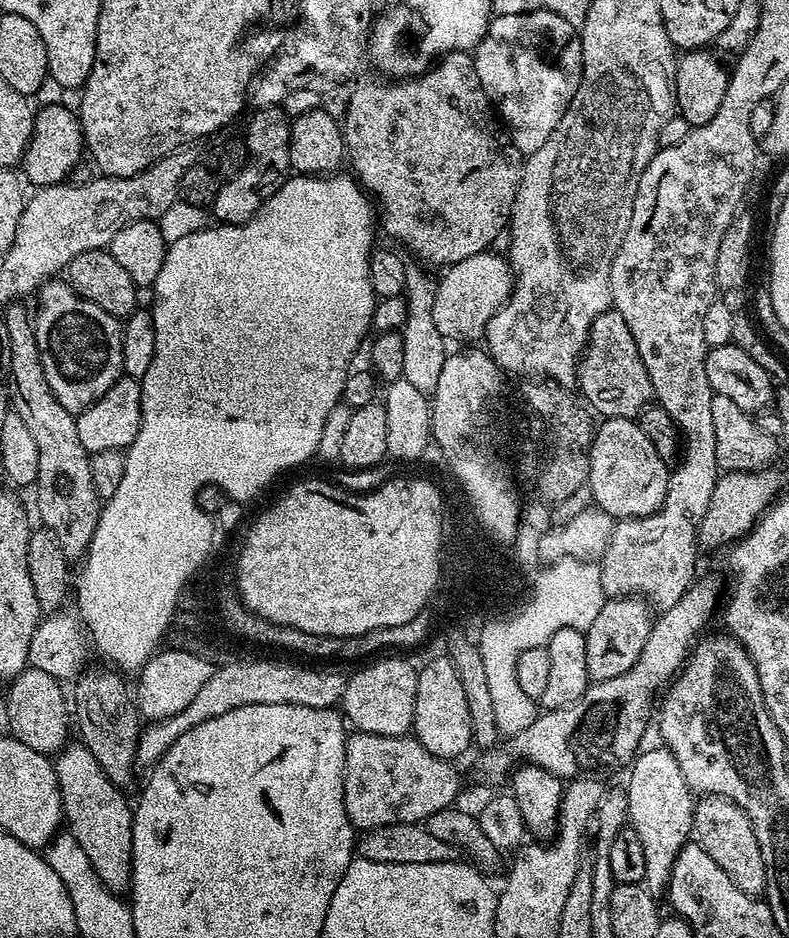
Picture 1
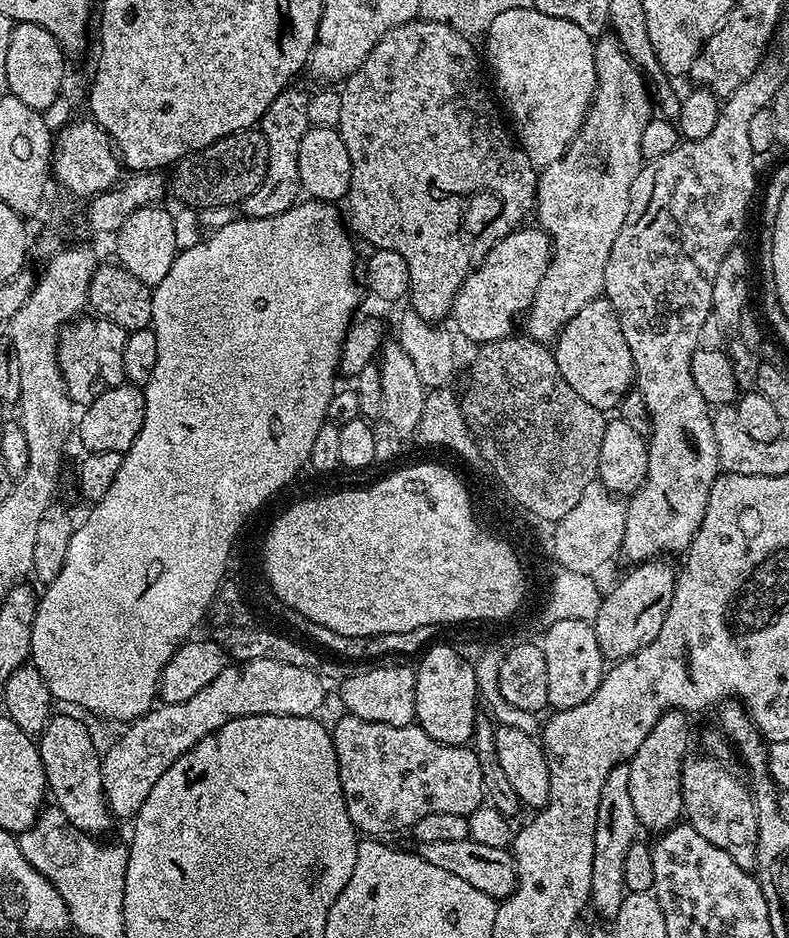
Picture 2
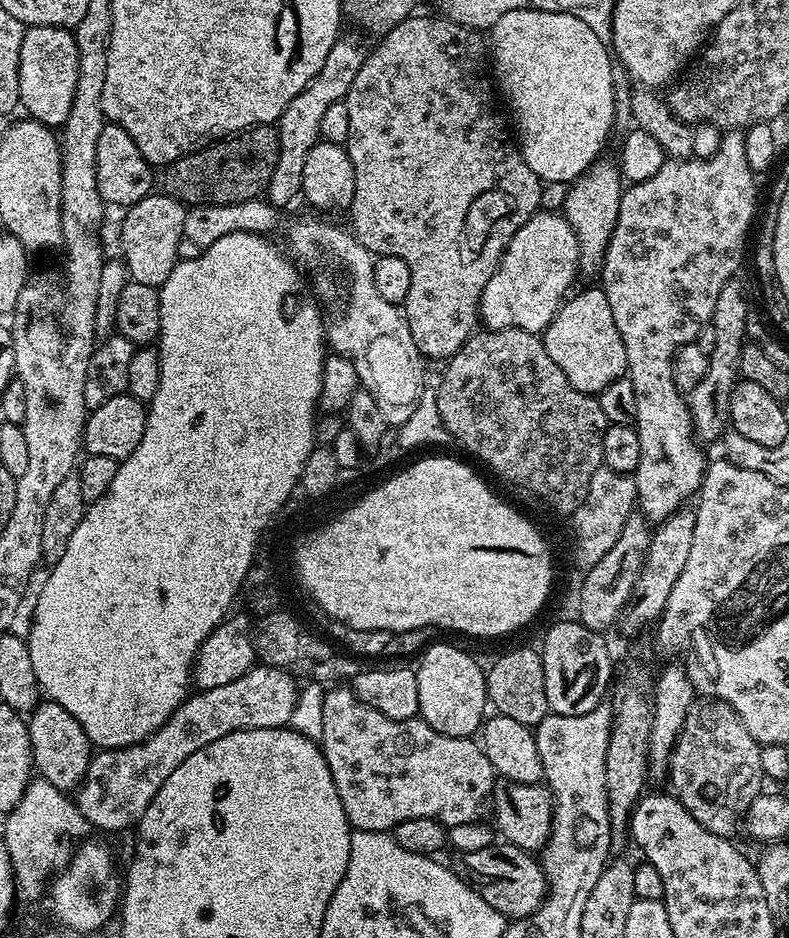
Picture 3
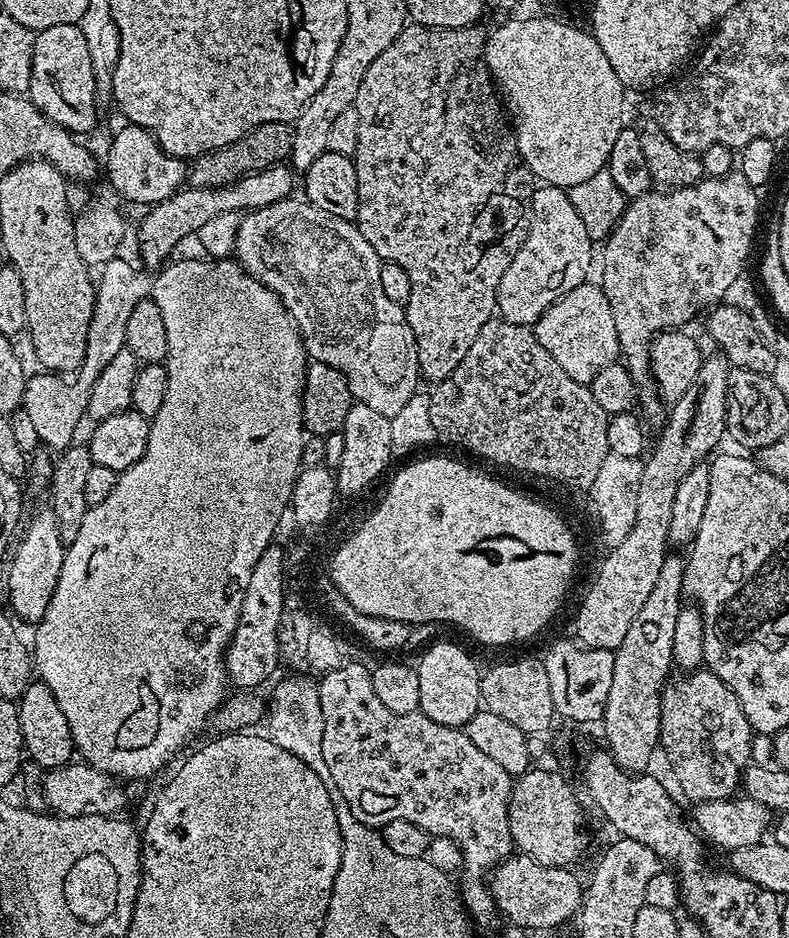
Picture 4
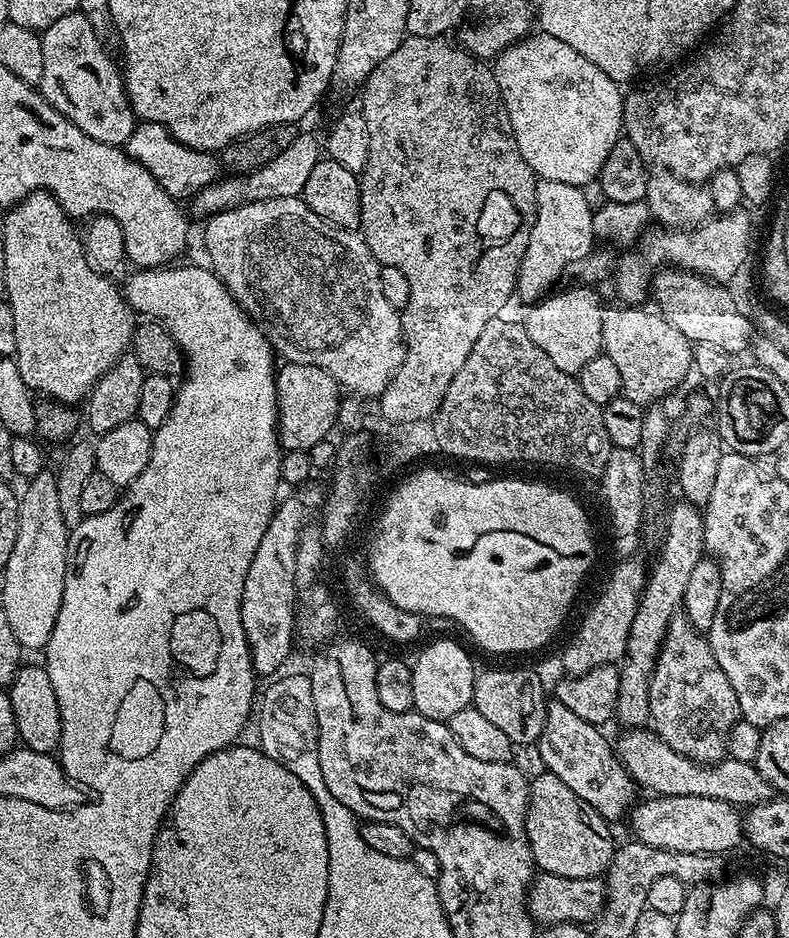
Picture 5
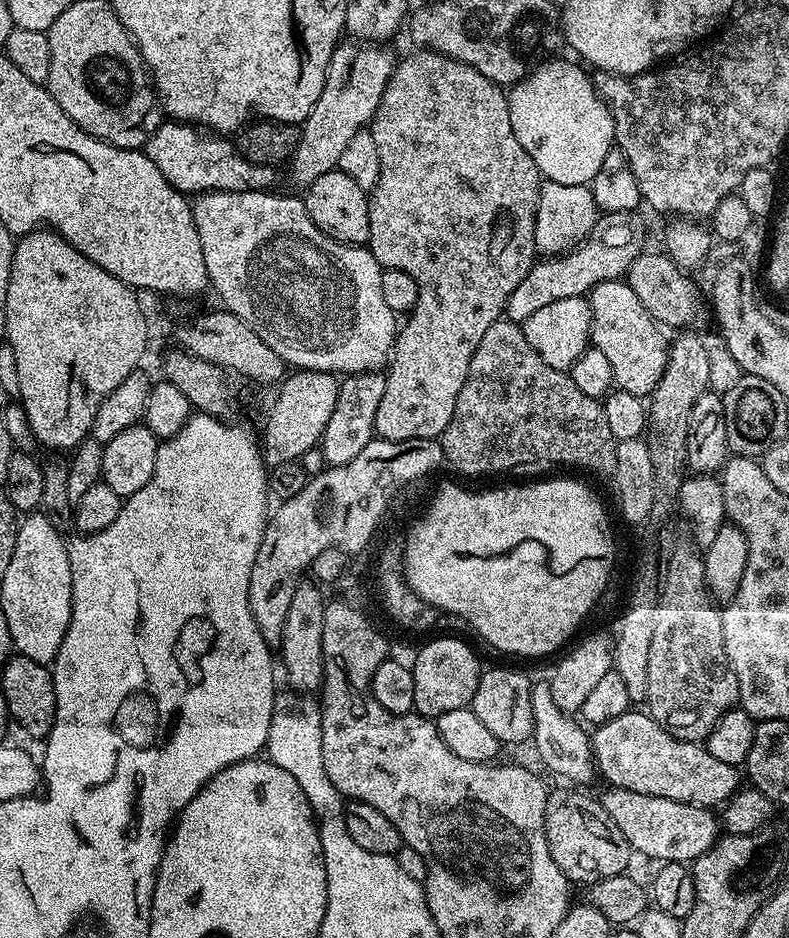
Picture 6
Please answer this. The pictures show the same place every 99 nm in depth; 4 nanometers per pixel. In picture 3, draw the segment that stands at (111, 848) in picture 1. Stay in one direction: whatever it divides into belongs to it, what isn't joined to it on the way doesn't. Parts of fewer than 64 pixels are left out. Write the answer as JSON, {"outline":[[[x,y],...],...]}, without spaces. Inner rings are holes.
{"outline":[[[45,699],[30,713],[27,722],[35,771],[62,792],[68,794],[79,789],[92,761],[94,746],[88,741],[86,730],[78,718],[74,718],[66,706],[58,706],[58,702]]]}

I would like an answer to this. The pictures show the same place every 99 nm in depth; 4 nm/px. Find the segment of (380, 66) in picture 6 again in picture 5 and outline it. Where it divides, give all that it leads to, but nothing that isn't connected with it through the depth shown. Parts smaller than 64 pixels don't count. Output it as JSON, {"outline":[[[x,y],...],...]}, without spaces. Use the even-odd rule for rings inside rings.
{"outline":[[[301,131],[295,138],[292,145],[274,162],[266,162],[262,170],[245,172],[243,174],[230,174],[216,183],[206,186],[199,194],[192,197],[190,207],[193,217],[201,216],[207,218],[225,212],[231,208],[237,208],[250,202],[266,202],[270,198],[294,198],[300,196],[306,186],[306,181],[310,179],[310,170],[314,170],[316,163],[322,158],[322,140],[310,133]]]}

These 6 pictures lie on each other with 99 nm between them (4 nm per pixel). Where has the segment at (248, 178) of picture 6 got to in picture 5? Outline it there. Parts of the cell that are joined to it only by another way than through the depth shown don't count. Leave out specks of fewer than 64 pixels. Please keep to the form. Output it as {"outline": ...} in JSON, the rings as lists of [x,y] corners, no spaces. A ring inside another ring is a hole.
{"outline":[[[140,120],[130,134],[126,151],[129,159],[145,167],[154,176],[166,194],[181,202],[191,201],[192,197],[206,190],[206,186],[216,183],[222,176],[221,161],[213,153],[199,152],[178,142],[168,133],[166,126],[158,126],[158,122]]]}

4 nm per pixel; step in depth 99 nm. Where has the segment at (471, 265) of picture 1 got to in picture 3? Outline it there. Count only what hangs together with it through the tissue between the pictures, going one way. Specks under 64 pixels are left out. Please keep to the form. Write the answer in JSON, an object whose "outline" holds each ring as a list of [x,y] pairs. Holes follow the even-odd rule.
{"outline":[[[537,210],[524,225],[510,238],[504,248],[500,265],[494,270],[490,282],[486,282],[486,290],[482,290],[480,299],[480,315],[485,329],[506,330],[521,328],[527,332],[543,333],[550,321],[556,316],[562,301],[569,295],[568,283],[575,278],[580,268],[580,243],[570,222],[559,211],[544,212]]]}

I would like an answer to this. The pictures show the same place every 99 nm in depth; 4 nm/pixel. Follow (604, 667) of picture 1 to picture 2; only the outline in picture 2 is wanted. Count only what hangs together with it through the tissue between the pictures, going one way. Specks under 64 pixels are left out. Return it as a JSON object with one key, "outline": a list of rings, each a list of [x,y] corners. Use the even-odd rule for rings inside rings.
{"outline":[[[659,559],[645,560],[637,563],[612,589],[607,589],[601,599],[600,609],[592,624],[598,640],[601,654],[605,661],[615,662],[633,656],[642,650],[654,638],[658,638],[658,630],[662,630],[662,622],[666,622],[666,610],[670,610],[670,598],[674,598],[677,569],[667,568]]]}

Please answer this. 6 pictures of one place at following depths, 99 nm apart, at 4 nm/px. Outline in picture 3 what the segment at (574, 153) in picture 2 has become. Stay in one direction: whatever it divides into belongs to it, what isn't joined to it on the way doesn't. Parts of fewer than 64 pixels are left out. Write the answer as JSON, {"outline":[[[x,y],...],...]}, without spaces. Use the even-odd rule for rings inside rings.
{"outline":[[[600,163],[589,164],[588,169],[572,181],[565,191],[569,192],[564,196],[564,208],[562,207],[562,214],[570,222],[580,243],[580,268],[583,271],[596,273],[601,271],[612,231],[618,222],[622,195],[622,177],[619,167],[615,163]]]}

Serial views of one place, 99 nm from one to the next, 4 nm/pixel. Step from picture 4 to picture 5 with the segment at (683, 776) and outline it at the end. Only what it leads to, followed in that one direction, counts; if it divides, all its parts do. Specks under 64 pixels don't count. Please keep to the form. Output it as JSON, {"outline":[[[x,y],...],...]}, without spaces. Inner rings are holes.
{"outline":[[[677,614],[668,624],[654,674],[650,678],[651,731],[659,736],[670,750],[699,764],[717,764],[725,759],[728,735],[741,719],[740,707],[730,678],[722,674],[718,658],[708,645],[708,637],[696,631],[688,617]]]}

